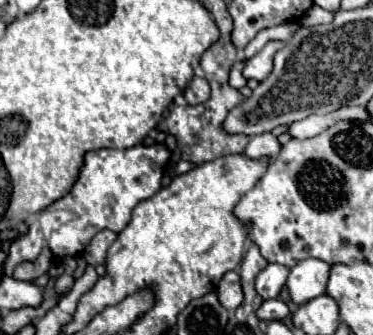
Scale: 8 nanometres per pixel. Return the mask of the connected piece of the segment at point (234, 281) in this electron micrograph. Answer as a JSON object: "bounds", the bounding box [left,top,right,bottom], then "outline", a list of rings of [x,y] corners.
{"bounds":[217,271,243,311],"outline":[[[229,271],[227,275],[223,275],[223,279],[219,281],[219,287],[217,287],[217,295],[219,295],[219,301],[223,303],[223,307],[227,307],[229,311],[235,311],[243,303],[241,277],[237,271]]]}

